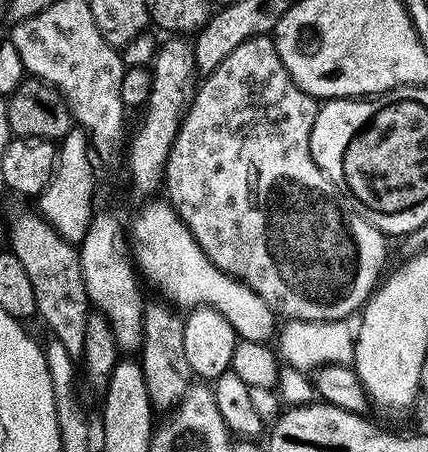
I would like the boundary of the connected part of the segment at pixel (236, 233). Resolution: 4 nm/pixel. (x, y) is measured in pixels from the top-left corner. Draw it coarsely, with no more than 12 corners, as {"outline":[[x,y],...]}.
{"outline":[[271,35],[199,81],[170,207],[277,317],[347,321],[385,233]]}

